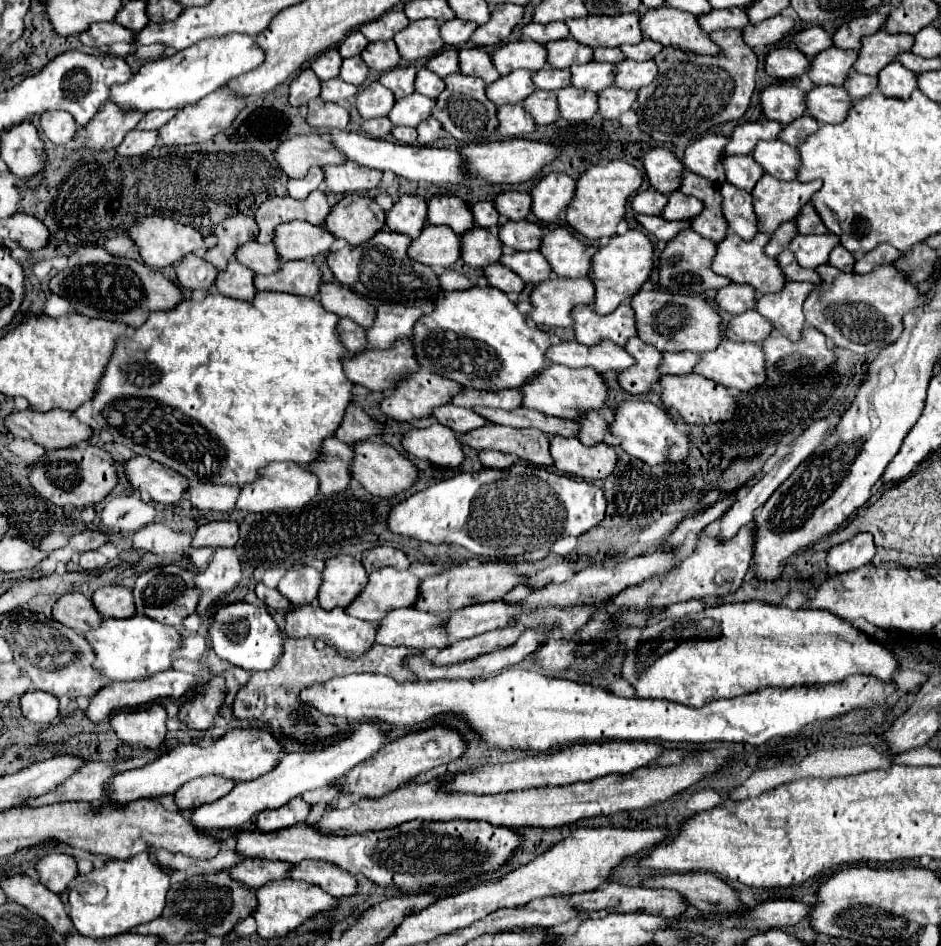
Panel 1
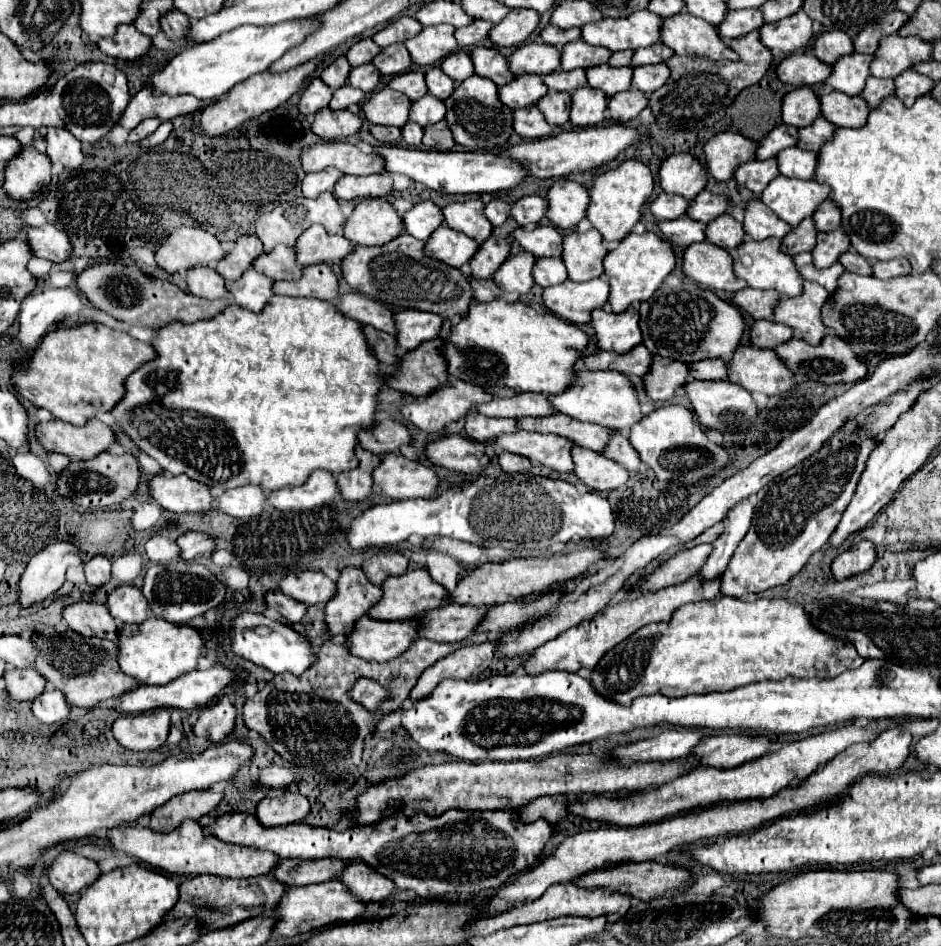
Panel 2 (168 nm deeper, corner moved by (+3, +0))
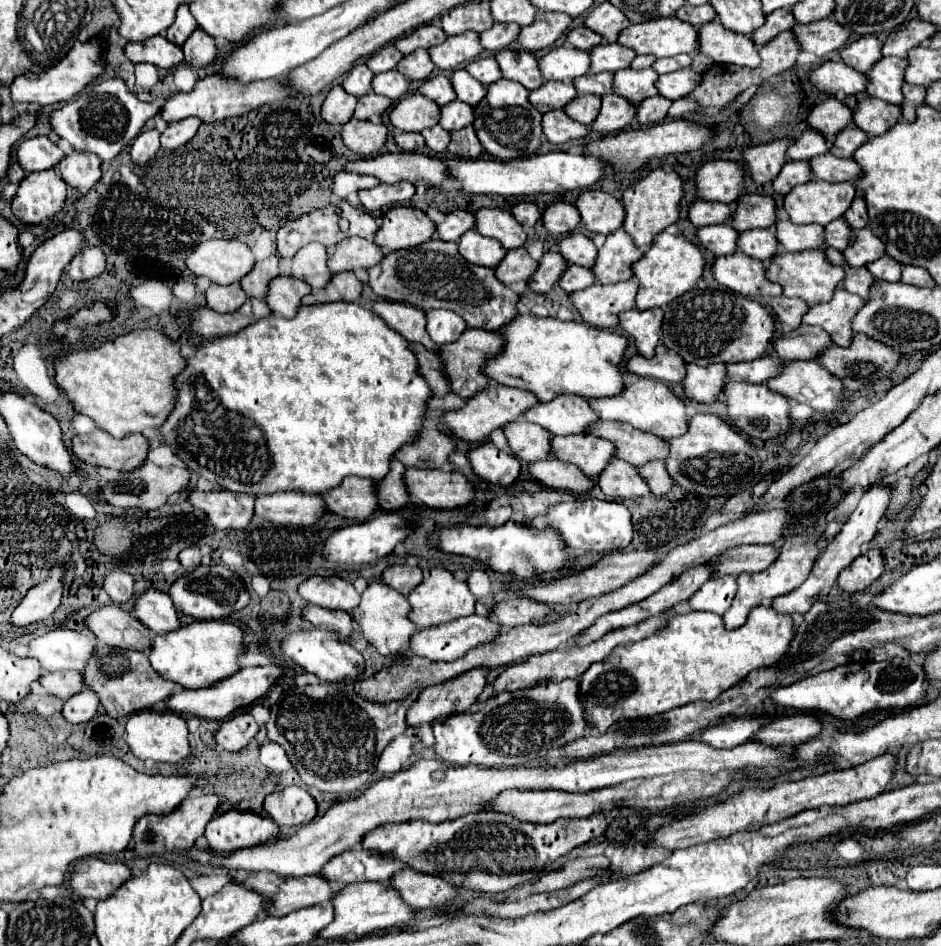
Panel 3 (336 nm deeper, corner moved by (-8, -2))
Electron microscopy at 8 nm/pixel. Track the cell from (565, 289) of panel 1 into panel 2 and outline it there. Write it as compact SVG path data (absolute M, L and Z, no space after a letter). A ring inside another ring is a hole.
M596 277L584 283L574 283L566 279L564 283L546 287L542 299L550 313L568 323L584 325L590 323L590 311L606 303L608 291L610 287L604 277Z

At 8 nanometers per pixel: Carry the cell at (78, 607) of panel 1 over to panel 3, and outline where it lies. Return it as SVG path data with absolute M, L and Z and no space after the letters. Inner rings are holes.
M107 605L97 611L93 611L85 625L95 633L95 637L109 645L119 649L133 649L133 651L151 651L151 639L153 633L141 625L137 617L131 613L125 613L117 605Z

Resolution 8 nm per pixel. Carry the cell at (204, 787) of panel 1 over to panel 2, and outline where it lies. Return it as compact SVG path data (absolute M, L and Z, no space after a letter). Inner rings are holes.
M208 789L174 795L174 799L166 801L162 807L150 813L148 825L158 833L168 833L174 827L178 827L182 819L198 819L212 811L222 801L222 797L224 797L222 793L214 793Z

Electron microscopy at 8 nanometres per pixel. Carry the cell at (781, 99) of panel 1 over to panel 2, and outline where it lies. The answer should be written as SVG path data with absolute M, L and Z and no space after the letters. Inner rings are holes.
M800 87L784 95L782 99L782 121L794 127L806 127L820 115L818 97L810 87Z

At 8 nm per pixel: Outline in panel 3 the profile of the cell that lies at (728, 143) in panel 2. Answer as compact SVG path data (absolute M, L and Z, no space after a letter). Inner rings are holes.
M777 139L765 145L751 145L743 151L743 159L755 183L771 183L787 163L787 147L791 139Z

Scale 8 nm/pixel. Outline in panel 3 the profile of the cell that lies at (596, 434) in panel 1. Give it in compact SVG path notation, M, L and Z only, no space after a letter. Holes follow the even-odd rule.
M657 461L657 463L653 463L653 465L645 465L645 469L637 467L637 471L645 477L647 485L651 487L651 491L653 491L657 497L665 497L665 495L671 491L673 479L671 479L671 475L667 473L665 463Z

